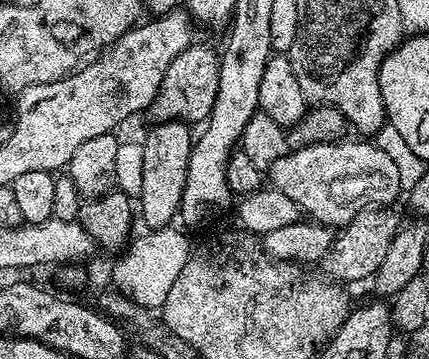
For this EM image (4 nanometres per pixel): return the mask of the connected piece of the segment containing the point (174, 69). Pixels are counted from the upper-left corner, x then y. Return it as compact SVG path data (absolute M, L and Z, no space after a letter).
M193 42L173 62L169 62L169 68L165 70L161 78L159 89L155 92L155 99L149 107L151 120L162 122L164 120L178 120L195 126L206 121L213 110L213 102L217 98L217 86L219 85L219 58L220 53L215 52L207 44Z

